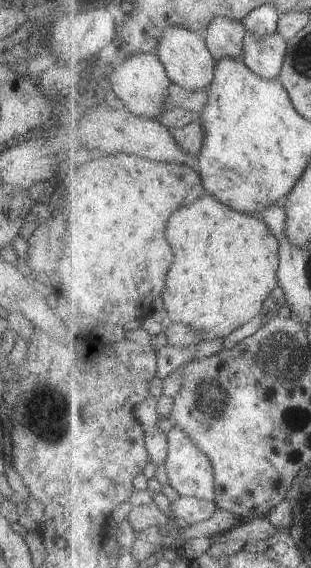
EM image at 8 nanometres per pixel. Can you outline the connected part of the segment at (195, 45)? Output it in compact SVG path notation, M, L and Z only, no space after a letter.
M167 26L159 44L159 59L171 81L189 91L205 90L215 79L217 61L206 45L205 35L181 26Z

